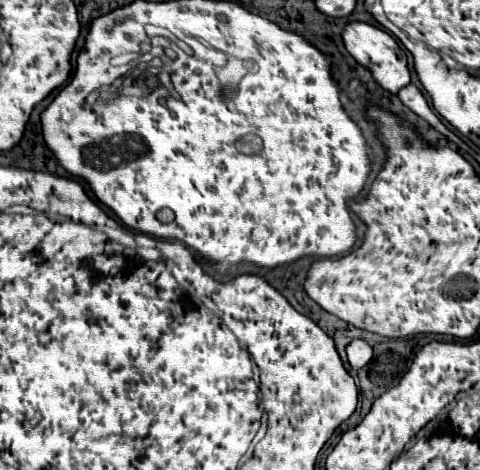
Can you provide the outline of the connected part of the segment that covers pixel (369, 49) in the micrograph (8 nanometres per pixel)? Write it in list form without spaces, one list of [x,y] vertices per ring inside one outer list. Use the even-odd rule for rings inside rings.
[[[349,23],[343,31],[343,41],[347,51],[357,59],[357,63],[361,63],[363,67],[367,67],[375,81],[389,93],[397,93],[401,87],[409,85],[409,67],[407,67],[407,55],[403,51],[403,47],[397,43],[397,39],[393,35],[389,35],[387,31],[369,25],[369,23]]]

